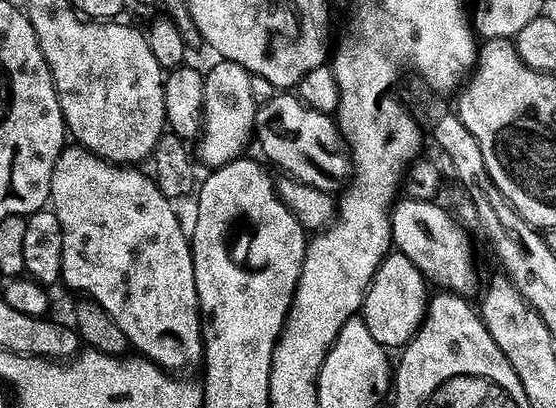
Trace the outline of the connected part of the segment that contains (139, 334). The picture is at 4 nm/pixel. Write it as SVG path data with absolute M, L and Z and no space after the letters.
M80 145L66 146L61 152L61 156L55 161L55 169L51 173L51 210L59 217L59 225L63 225L63 261L61 262L60 282L66 283L73 291L82 291L80 294L84 298L92 299L98 303L123 329L127 337L130 348L138 356L144 357L151 363L156 363L158 367L165 368L170 373L181 373L184 367L193 367L202 362L205 354L205 346L201 340L201 310L199 309L199 297L195 289L195 265L193 264L193 249L191 246L190 236L181 228L181 219L177 216L174 204L160 192L153 177L144 175L143 172L137 171L133 165L118 165L110 163L107 159L100 159L98 155L93 155L90 151L85 150Z

